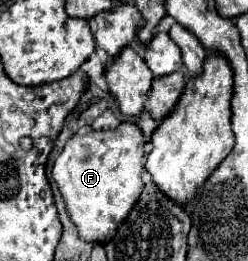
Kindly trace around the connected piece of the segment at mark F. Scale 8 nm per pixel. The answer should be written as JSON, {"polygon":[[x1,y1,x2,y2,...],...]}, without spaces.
{"polygon":[[121,123,115,131,109,129,73,135,65,143,65,149,57,157,51,173,59,185,67,213,83,241,99,245,109,243,117,233,119,223,125,221,125,215,137,207,137,199,143,191,143,145,145,139,135,123]]}

